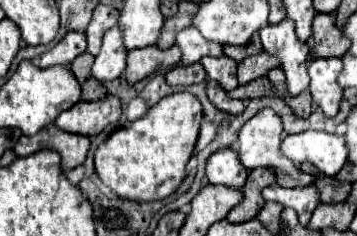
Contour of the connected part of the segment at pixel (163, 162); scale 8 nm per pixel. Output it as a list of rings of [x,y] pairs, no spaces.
[[[188,91],[172,93],[148,109],[132,127],[114,131],[94,153],[94,167],[106,187],[122,199],[158,201],[176,191],[184,179],[184,167],[192,157],[202,107]]]

